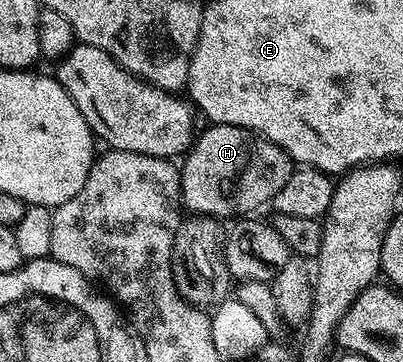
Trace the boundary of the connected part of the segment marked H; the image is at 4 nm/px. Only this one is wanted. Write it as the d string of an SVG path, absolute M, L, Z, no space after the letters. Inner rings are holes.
M212 124L201 136L199 133L183 160L180 174L183 207L189 213L216 217L221 222L227 221L227 216L248 218L259 213L256 212L259 208L267 209L294 171L294 161L278 146L229 124ZM220 192L225 200L220 200Z

